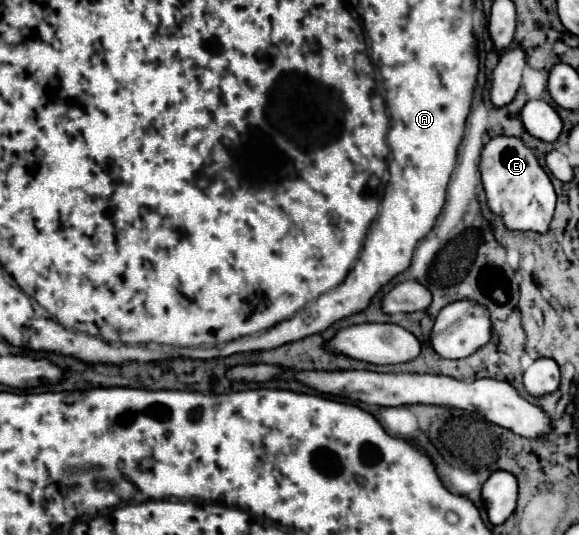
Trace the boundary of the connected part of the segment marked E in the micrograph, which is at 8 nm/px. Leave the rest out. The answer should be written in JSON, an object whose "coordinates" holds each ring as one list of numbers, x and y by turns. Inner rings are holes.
{"coordinates":[[496,136,482,150,480,172,488,196,488,206,494,214,502,216,506,228,536,230,540,234,548,232,548,224,556,206,556,192,550,176,546,176,546,172,542,170,534,148,530,148,522,138,516,136],[532,194,538,194,540,198,534,198]]}

